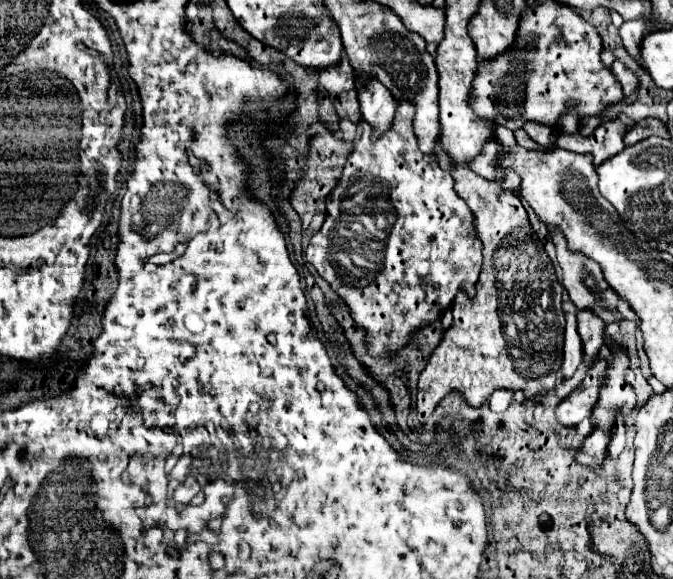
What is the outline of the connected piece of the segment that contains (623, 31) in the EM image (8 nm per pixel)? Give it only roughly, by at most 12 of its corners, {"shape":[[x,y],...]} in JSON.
{"shape":[[642,19],[620,26],[628,54],[638,62],[638,44],[645,36]]}

